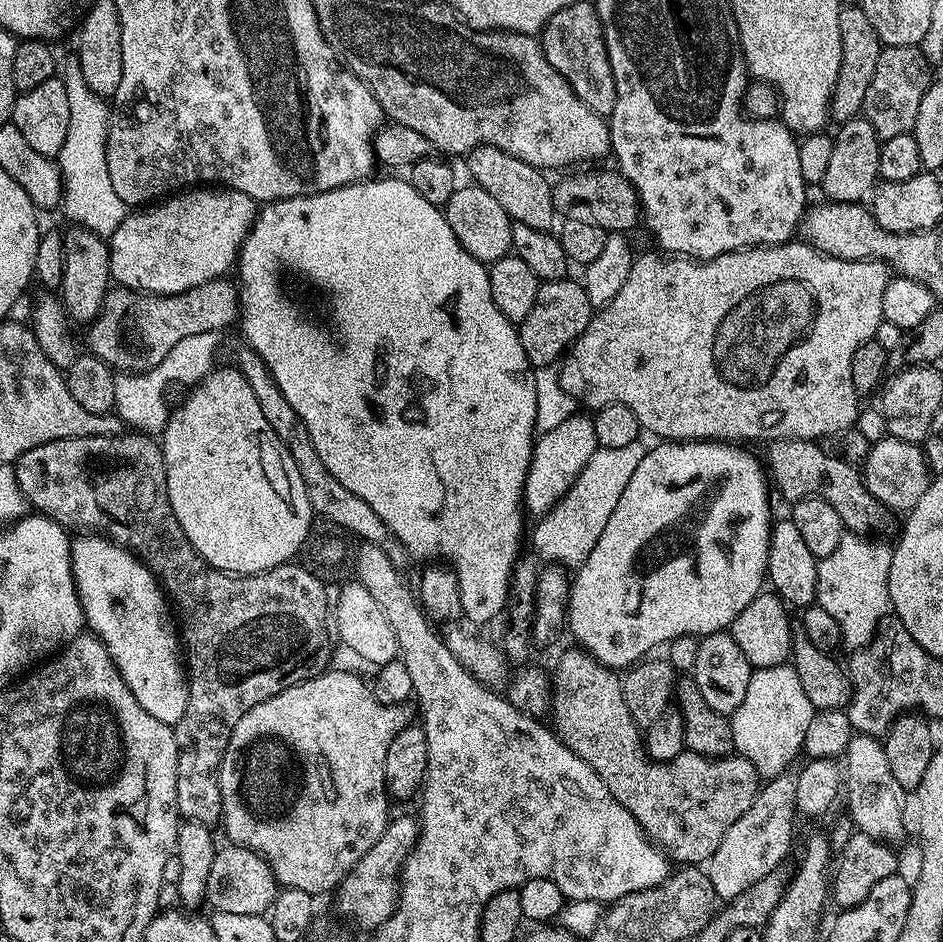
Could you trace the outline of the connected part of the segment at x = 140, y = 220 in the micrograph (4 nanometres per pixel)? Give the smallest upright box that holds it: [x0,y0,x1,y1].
[107,186,257,296]

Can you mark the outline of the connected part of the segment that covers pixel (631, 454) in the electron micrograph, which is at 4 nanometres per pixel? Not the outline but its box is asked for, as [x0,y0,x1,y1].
[534,441,645,566]

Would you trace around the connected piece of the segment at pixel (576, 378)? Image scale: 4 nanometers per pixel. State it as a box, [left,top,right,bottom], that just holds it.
[558,242,890,442]

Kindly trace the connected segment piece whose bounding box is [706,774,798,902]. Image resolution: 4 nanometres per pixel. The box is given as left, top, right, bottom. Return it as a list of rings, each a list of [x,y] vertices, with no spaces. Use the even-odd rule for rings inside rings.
[[[792,774],[771,777],[756,793],[750,810],[726,830],[718,850],[706,862],[706,871],[721,901],[733,900],[742,890],[754,886],[758,878],[770,874],[770,870],[785,863],[792,848],[792,831],[796,828],[796,777]]]

